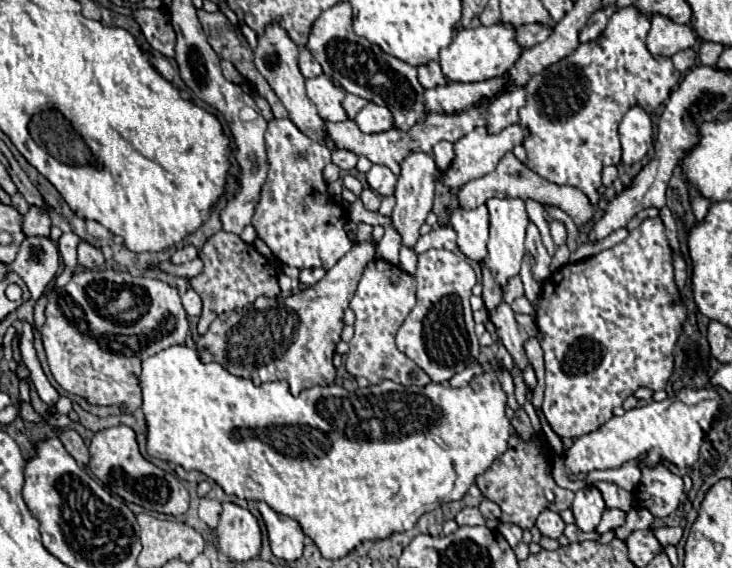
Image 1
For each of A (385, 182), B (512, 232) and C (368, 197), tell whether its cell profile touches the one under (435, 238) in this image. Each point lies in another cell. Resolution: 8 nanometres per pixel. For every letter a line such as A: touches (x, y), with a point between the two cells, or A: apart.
A: apart
B: apart
C: apart

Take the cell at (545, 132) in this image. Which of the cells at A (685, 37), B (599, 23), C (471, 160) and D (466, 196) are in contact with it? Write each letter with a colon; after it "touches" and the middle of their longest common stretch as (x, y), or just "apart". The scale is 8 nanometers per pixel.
A: touches (646, 45)
B: touches (602, 31)
C: touches (527, 129)
D: touches (560, 184)

